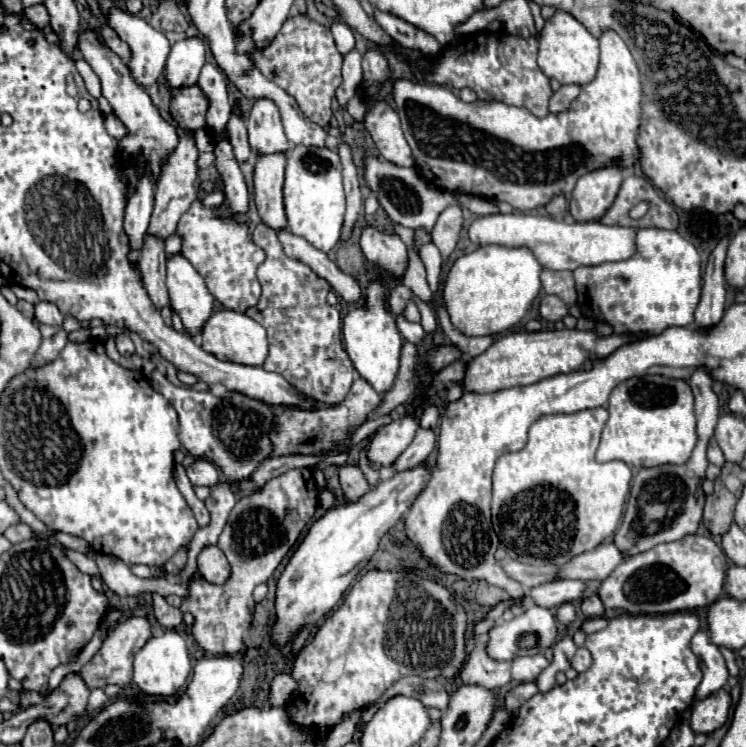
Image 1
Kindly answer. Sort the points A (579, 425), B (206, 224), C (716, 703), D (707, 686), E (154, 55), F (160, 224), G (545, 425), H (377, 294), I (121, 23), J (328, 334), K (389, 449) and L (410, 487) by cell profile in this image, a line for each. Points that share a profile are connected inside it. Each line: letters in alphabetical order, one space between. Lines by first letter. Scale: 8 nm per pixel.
A G
B
C
D
E I
F
H
J
K
L

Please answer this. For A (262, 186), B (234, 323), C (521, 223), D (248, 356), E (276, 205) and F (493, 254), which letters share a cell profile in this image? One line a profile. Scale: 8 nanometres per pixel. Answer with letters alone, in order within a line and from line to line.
A E
B D
C
F

